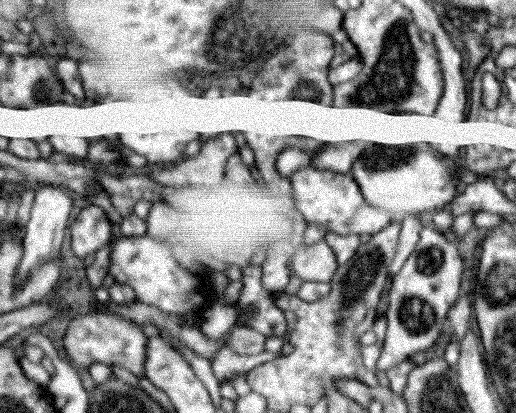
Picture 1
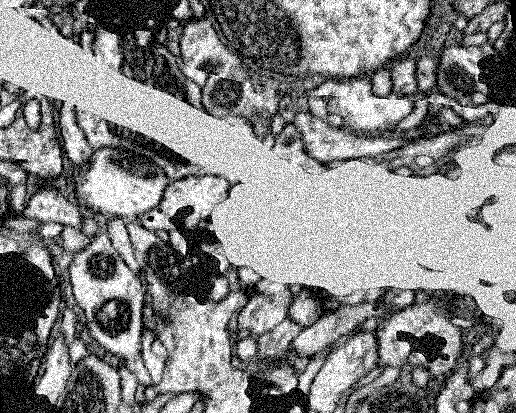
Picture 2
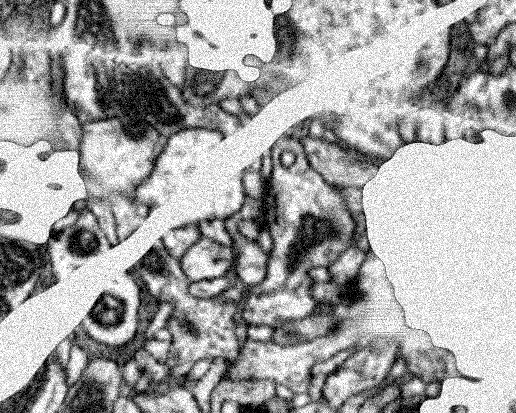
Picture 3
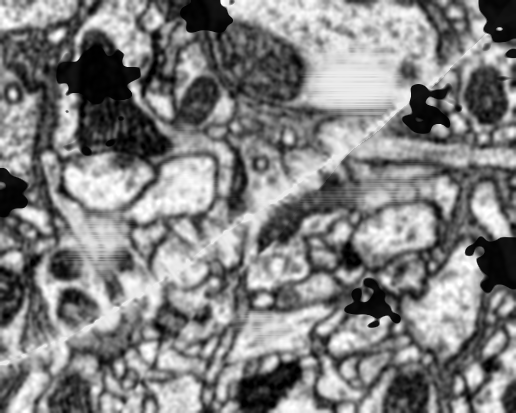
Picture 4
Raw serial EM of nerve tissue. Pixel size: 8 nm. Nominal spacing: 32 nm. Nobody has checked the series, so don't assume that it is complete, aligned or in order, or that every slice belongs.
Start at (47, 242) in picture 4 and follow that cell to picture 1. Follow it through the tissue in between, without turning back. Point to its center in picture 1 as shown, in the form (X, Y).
(462, 224)

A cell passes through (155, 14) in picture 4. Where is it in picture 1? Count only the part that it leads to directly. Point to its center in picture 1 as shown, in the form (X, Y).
(346, 1)

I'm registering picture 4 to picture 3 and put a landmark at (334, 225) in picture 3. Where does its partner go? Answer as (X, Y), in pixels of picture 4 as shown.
(327, 196)

